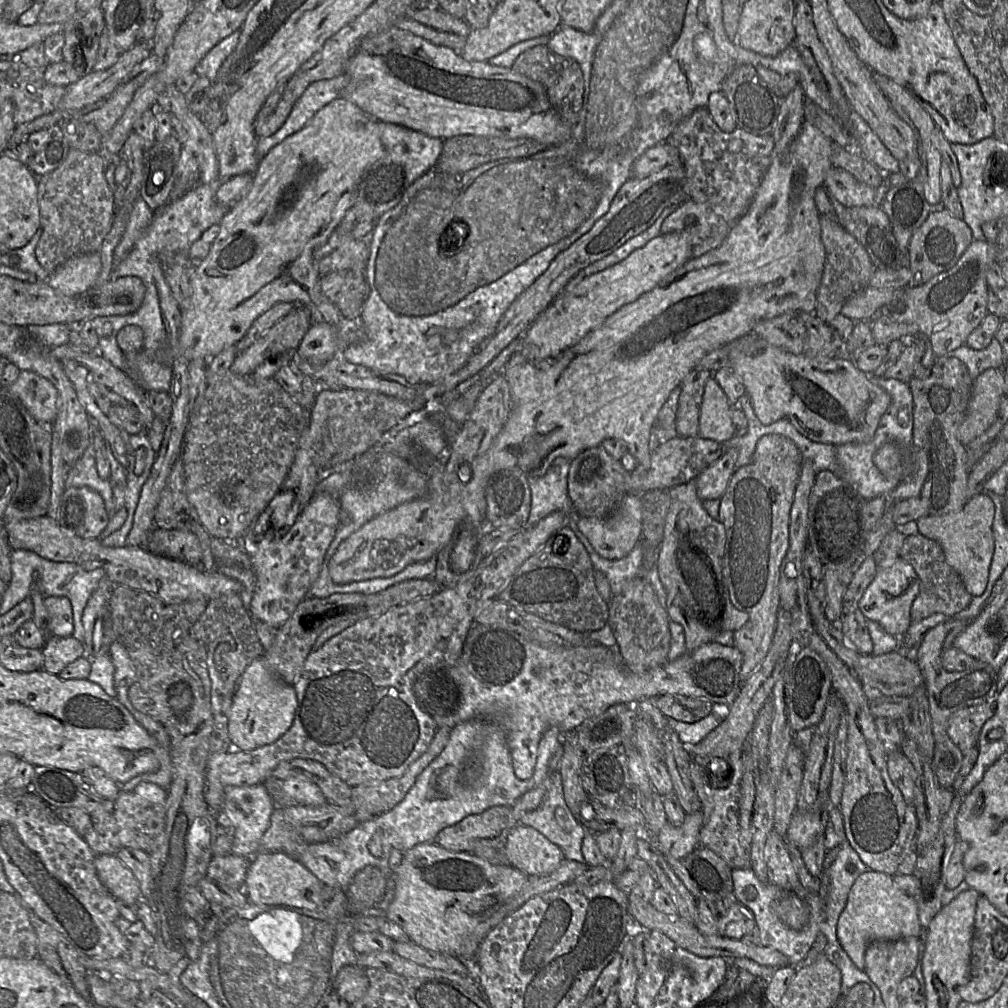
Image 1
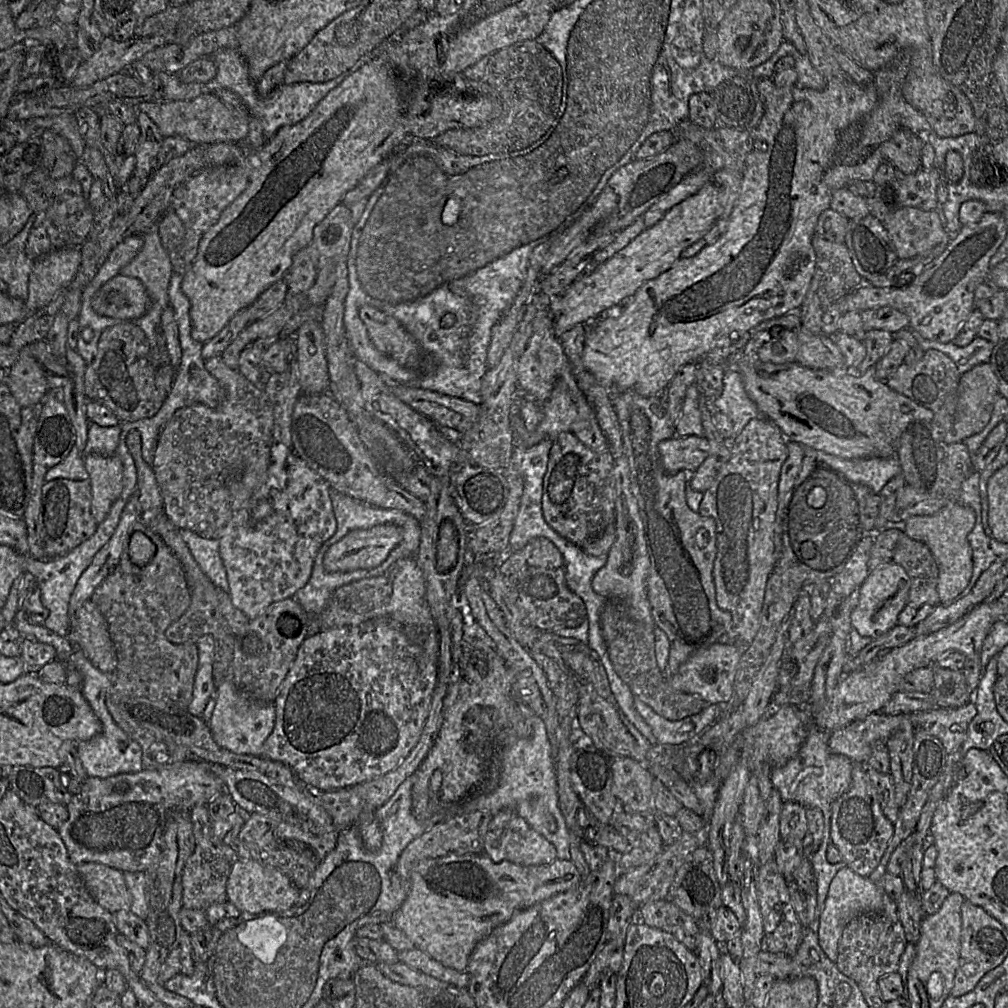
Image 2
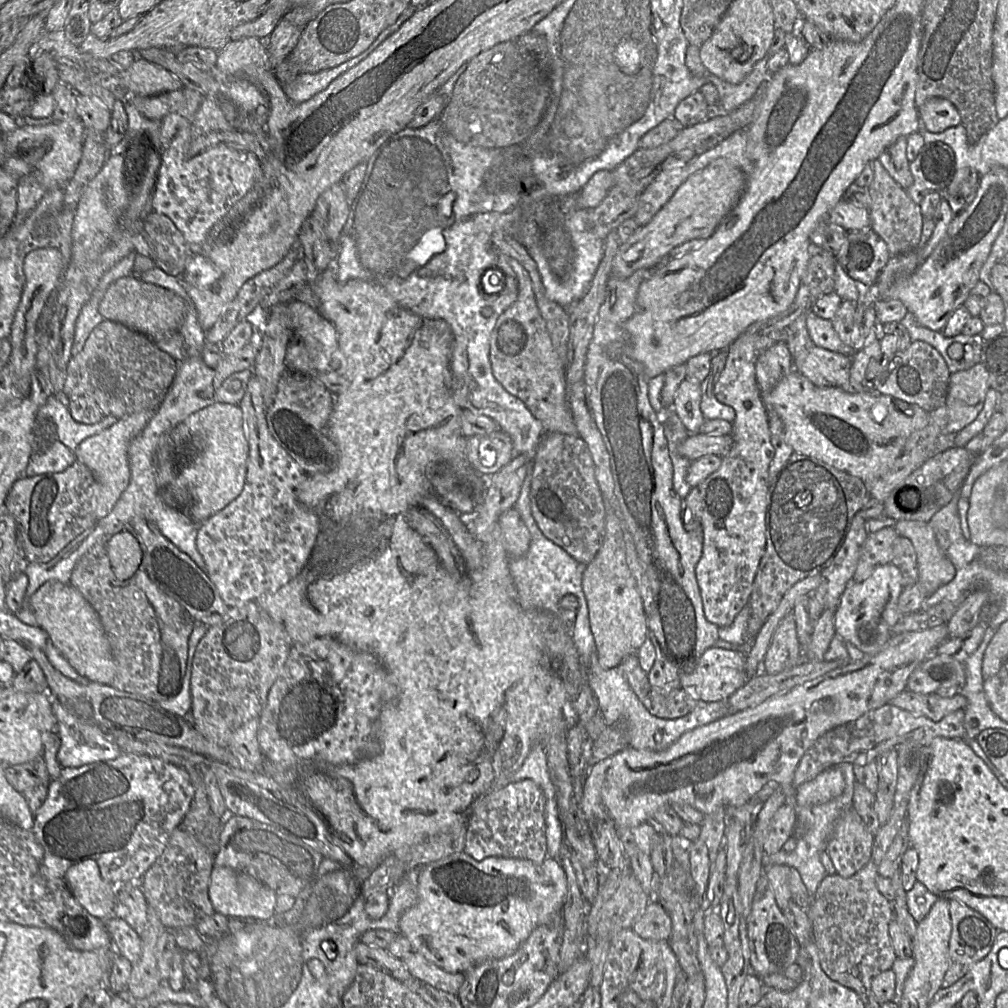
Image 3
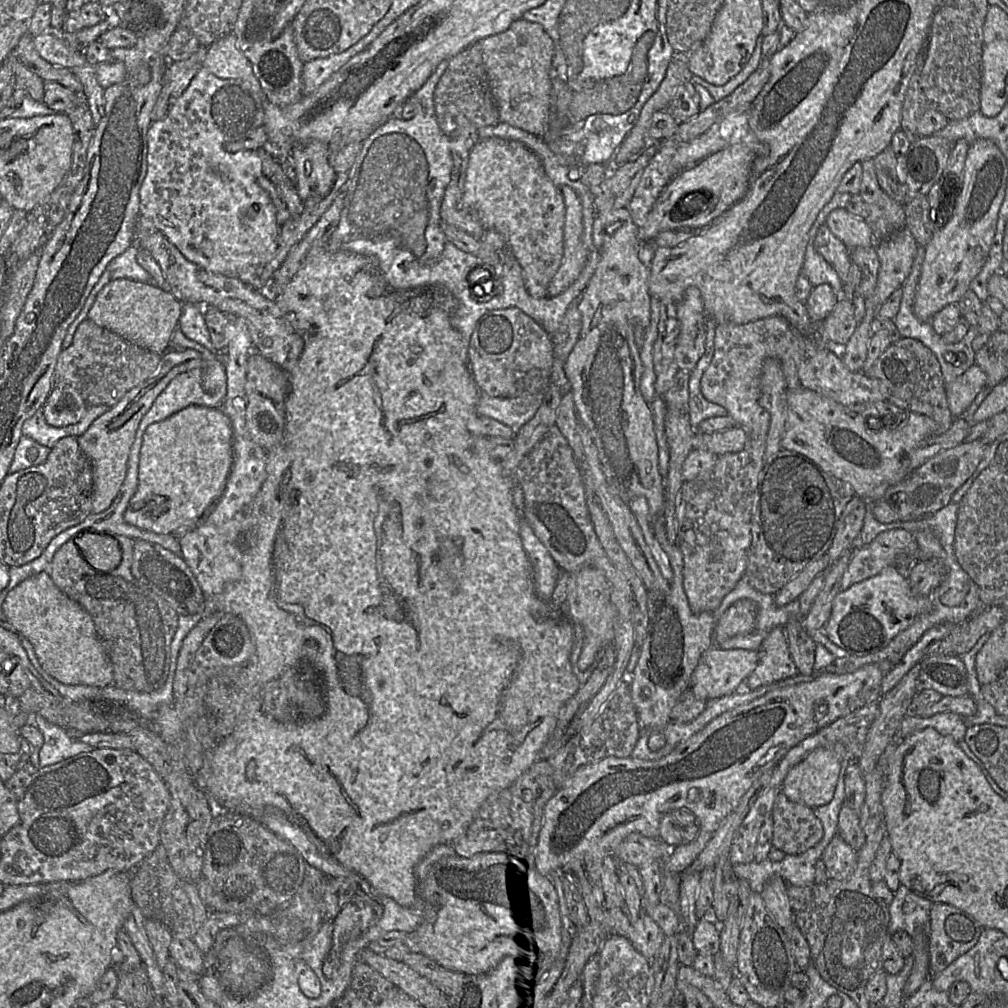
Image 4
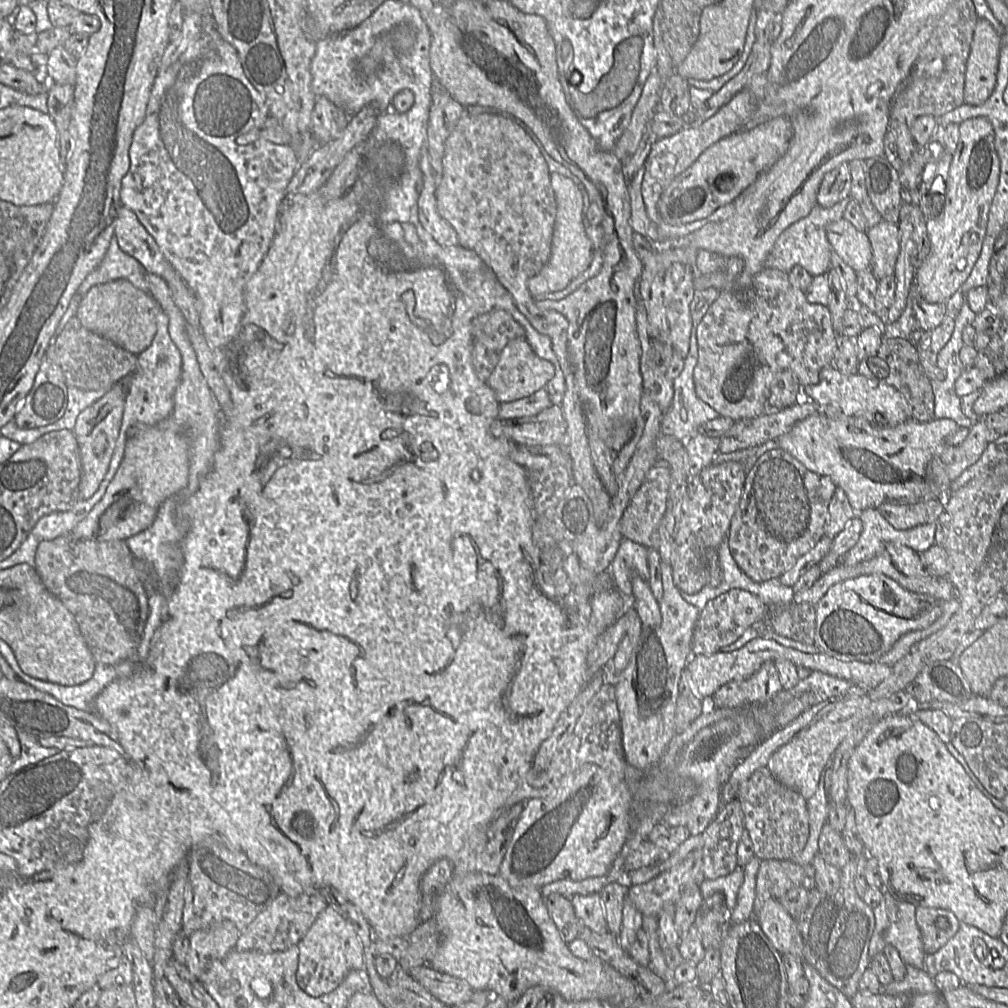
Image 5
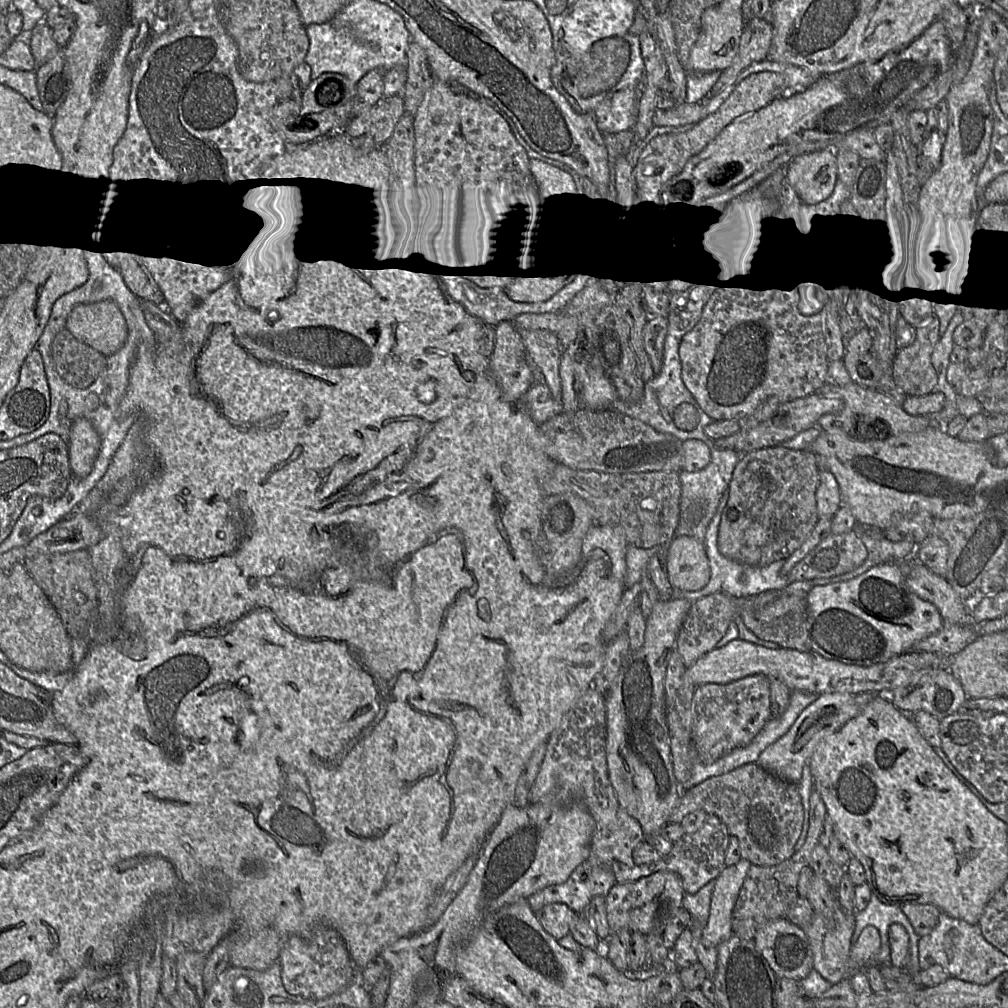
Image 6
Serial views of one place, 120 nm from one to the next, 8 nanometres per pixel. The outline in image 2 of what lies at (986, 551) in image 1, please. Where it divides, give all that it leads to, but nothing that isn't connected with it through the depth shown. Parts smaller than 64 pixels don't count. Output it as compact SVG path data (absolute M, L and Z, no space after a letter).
M956 501L949 504L946 508L937 514L910 517L905 521L905 524L906 527L903 533L914 540L926 544L937 562L939 569L937 590L940 597L940 603L951 604L956 599L962 598L963 596L959 598L957 597L968 586L973 572L972 550L968 542L968 535L976 524L975 510Z

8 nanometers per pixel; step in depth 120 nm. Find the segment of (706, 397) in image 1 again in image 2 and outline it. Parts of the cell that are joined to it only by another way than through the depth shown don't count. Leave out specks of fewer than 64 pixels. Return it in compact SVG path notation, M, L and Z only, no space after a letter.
M693 384L688 388L681 415L674 425L675 435L680 437L703 435L702 397L702 392L697 385Z

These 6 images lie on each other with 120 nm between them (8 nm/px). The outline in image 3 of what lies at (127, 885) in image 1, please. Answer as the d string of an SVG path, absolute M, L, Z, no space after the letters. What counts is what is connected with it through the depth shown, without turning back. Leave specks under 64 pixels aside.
M94 860L70 866L63 876L76 900L93 916L109 920L114 916L117 886L105 881Z

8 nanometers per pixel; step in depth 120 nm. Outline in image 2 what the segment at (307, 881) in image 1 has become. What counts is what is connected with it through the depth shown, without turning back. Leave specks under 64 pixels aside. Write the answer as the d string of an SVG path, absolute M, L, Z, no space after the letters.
M238 859L231 868L226 894L226 901L241 912L263 914L280 913L295 907L300 890L279 870L264 866L253 859Z

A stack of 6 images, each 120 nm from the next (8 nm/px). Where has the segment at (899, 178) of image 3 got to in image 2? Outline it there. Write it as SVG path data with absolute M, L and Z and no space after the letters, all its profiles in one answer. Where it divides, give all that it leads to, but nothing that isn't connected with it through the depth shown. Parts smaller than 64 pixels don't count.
M898 129L882 146L884 163L892 164L904 175L921 168L921 149L924 142L908 129Z

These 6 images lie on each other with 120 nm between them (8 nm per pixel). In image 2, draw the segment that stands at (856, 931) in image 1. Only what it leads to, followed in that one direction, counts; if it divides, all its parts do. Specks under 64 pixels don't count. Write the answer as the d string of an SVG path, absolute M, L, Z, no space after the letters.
M848 867L842 868L830 883L823 908L817 918L818 942L825 954L832 961L838 955L838 943L845 926L855 917L880 910L883 906L883 897L887 895L880 884L876 884L853 872Z

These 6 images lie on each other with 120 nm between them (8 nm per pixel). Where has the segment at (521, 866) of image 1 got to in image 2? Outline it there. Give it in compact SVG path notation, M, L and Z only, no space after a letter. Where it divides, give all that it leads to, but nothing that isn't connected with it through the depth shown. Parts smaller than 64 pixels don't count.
M510 810L494 814L484 836L482 853L495 862L507 860L524 866L549 864L557 857L555 846L535 831L524 818Z

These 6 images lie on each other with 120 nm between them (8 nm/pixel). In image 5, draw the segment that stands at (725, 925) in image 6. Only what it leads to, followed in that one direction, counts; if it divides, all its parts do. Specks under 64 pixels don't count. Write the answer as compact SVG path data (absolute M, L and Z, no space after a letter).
M754 857L743 866L744 881L738 891L735 906L730 910L729 925L741 923L753 917L756 898L756 875L760 861L757 857Z

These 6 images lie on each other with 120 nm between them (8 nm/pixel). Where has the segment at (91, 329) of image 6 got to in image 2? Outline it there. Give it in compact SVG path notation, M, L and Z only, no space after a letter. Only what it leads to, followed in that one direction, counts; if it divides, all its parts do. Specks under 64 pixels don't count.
M117 274L95 293L92 307L96 313L133 321L143 316L150 305L144 284L135 277Z

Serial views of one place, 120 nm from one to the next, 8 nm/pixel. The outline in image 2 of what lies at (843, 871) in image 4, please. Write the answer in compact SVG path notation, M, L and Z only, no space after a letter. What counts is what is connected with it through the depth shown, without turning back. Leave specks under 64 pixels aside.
M864 762L854 763L850 787L833 803L829 826L830 841L838 849L842 861L863 877L877 868L894 833L894 822L881 810L868 769L869 765Z

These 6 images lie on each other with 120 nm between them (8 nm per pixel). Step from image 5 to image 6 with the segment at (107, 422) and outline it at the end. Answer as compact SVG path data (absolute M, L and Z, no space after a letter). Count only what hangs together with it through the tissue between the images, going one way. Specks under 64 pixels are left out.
M76 418L71 425L67 442L73 477L87 477L94 467L101 447L98 432L88 419Z

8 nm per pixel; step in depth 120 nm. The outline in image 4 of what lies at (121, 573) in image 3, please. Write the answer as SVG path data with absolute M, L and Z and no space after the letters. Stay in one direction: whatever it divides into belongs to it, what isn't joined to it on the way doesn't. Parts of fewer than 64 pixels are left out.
M88 532L81 533L71 540L74 545L78 544L84 559L97 570L111 571L122 560L122 551L116 536Z

